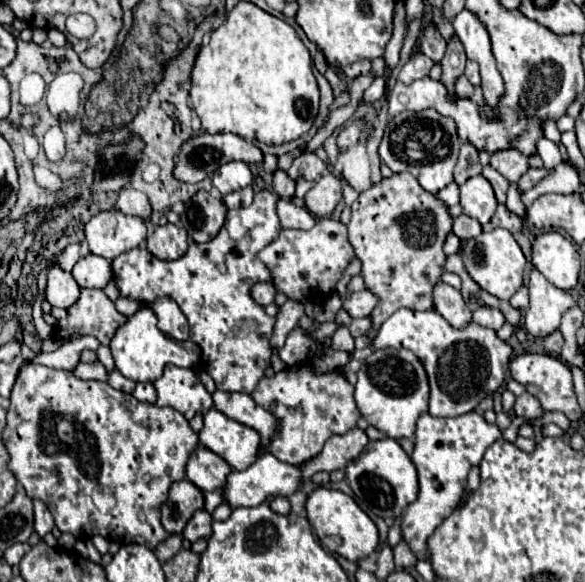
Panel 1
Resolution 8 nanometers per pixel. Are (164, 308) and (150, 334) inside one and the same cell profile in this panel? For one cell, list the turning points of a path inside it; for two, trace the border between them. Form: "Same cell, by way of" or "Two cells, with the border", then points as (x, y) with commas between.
Two cells, with the border (151, 306), (152, 311), (154, 311), (158, 318), (158, 327), (165, 334), (178, 341), (186, 342), (189, 340)

